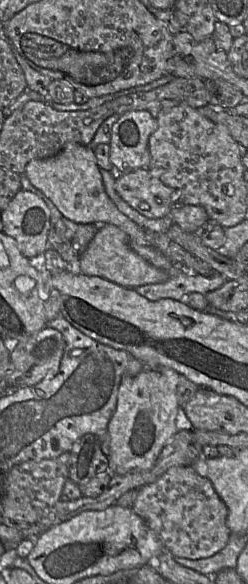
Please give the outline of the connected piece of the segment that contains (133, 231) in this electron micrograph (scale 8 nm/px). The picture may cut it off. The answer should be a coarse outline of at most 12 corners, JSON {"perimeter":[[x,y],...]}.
{"perimeter":[[67,144],[31,160],[30,183],[68,220],[114,225],[187,272],[212,266],[120,212],[93,150]]}

